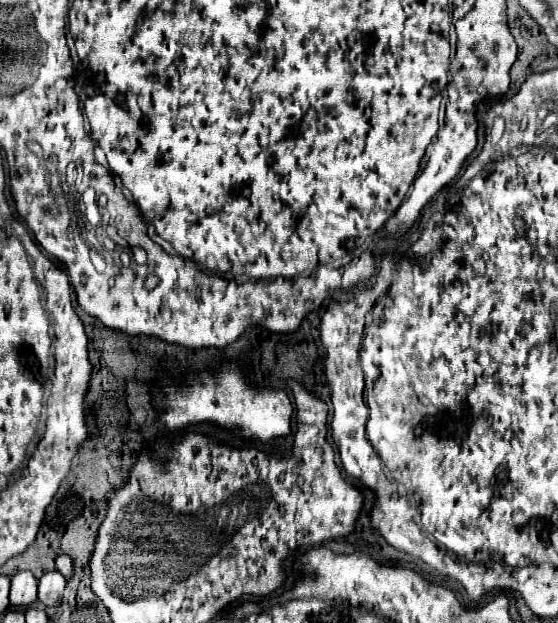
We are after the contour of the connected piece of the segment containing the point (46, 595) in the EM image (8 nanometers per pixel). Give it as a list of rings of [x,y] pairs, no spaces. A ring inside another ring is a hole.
[[[47,572],[43,574],[39,580],[37,580],[37,600],[43,604],[43,606],[55,606],[61,602],[61,596],[63,596],[63,590],[65,590],[65,584],[67,580],[57,572]]]

